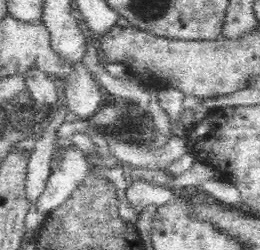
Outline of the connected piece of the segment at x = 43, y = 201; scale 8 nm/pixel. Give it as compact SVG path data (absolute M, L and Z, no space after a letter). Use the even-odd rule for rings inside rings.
M79 148L66 150L61 166L49 175L44 192L37 201L40 213L48 215L76 195L88 173L90 164L83 151Z

